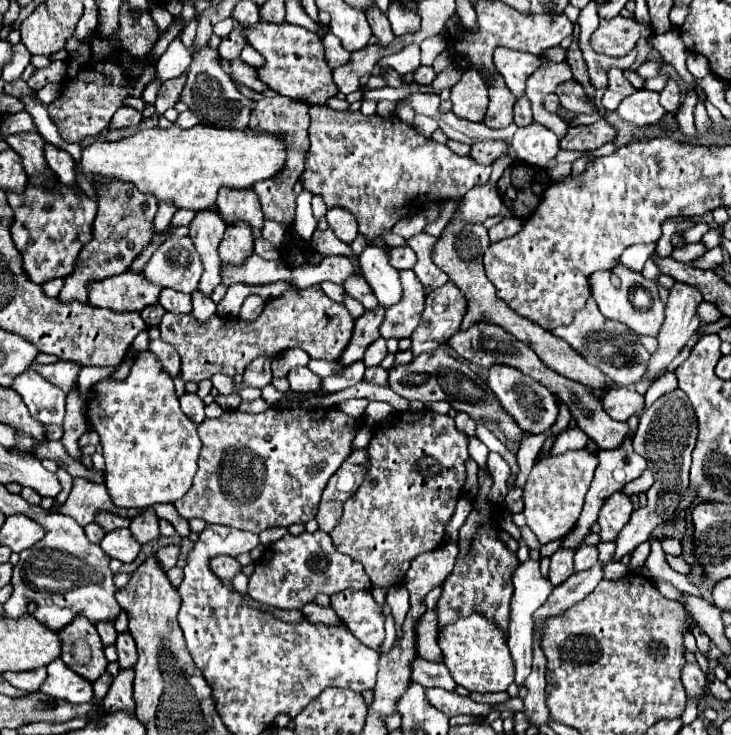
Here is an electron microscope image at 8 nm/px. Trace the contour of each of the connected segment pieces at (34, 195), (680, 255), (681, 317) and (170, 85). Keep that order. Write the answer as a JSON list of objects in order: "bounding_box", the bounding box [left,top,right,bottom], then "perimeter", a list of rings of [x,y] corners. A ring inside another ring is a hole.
[{"bounding_box":[6,182,98,284],"perimeter":[[[28,182],[22,194],[6,192],[6,196],[14,212],[14,222],[10,226],[12,240],[22,254],[26,276],[34,284],[44,284],[52,278],[68,276],[74,270],[74,260],[78,258],[82,244],[90,240],[90,228],[98,204],[84,192],[78,192],[60,182],[56,182],[52,188]]]},{"bounding_box":[670,242,706,264],"perimeter":[[[694,242],[694,244],[688,244],[688,246],[682,246],[682,248],[672,250],[670,258],[672,258],[672,260],[678,260],[678,262],[690,264],[690,262],[696,260],[700,254],[704,254],[704,250],[706,250],[706,248],[704,248],[700,242]]]},{"bounding_box":[642,282,702,380],"perimeter":[[[675,282],[670,288],[666,302],[666,322],[658,334],[658,350],[652,354],[650,368],[642,380],[650,380],[662,368],[666,368],[698,330],[700,318],[696,316],[696,308],[700,302],[702,294],[688,284]]]},{"bounding_box":[156,74,186,114],"perimeter":[[[186,74],[174,78],[174,80],[166,80],[160,90],[158,90],[158,98],[156,98],[156,112],[164,114],[164,110],[174,108],[174,104],[180,100],[180,92],[184,90],[186,84]]]}]

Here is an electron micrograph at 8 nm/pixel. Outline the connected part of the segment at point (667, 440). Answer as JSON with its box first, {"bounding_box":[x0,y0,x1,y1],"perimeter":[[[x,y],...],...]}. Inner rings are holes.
{"bounding_box":[614,390,698,562],"perimeter":[[[674,390],[670,394],[660,396],[648,410],[642,412],[638,430],[632,438],[634,452],[638,452],[646,462],[648,468],[654,472],[654,486],[646,492],[648,504],[644,508],[638,508],[632,512],[630,522],[622,528],[622,532],[616,538],[616,552],[614,562],[622,560],[622,556],[632,554],[636,546],[650,540],[652,530],[664,522],[664,512],[674,510],[678,506],[678,500],[682,500],[682,492],[688,488],[688,472],[690,472],[690,456],[696,446],[698,438],[698,418],[686,416],[686,394],[682,390]]]}

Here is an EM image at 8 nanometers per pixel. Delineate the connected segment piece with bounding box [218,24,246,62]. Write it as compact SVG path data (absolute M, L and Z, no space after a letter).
M236 24L236 26L234 26L234 30L232 30L226 38L222 38L222 42L220 42L220 46L218 46L218 52L220 52L222 60L232 62L232 60L236 60L236 58L240 56L240 52L242 52L244 44L246 44L246 38L242 36L240 26Z

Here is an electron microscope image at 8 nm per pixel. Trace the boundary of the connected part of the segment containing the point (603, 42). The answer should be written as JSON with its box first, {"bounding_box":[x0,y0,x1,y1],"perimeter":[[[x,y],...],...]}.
{"bounding_box":[590,16,652,58],"perimeter":[[[616,16],[612,20],[600,20],[598,30],[592,34],[590,44],[598,54],[622,58],[626,56],[638,42],[638,38],[650,38],[652,28],[644,26],[632,18]]]}

